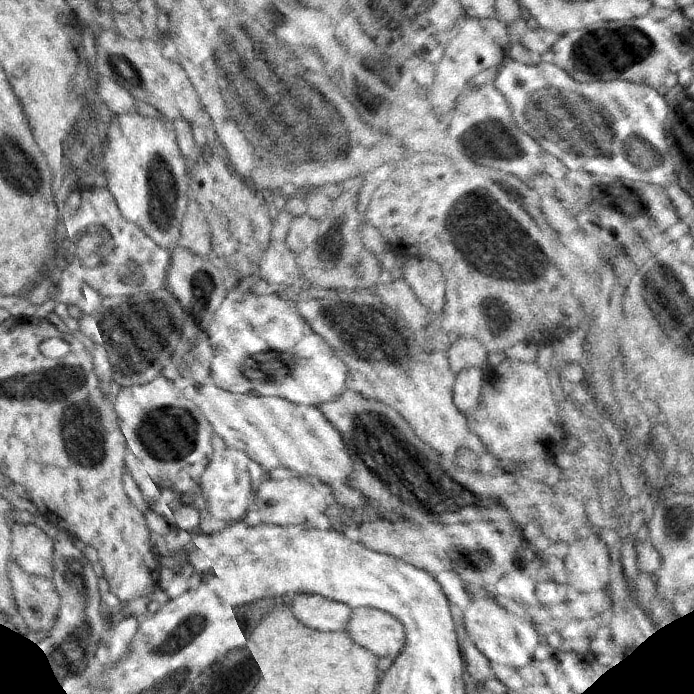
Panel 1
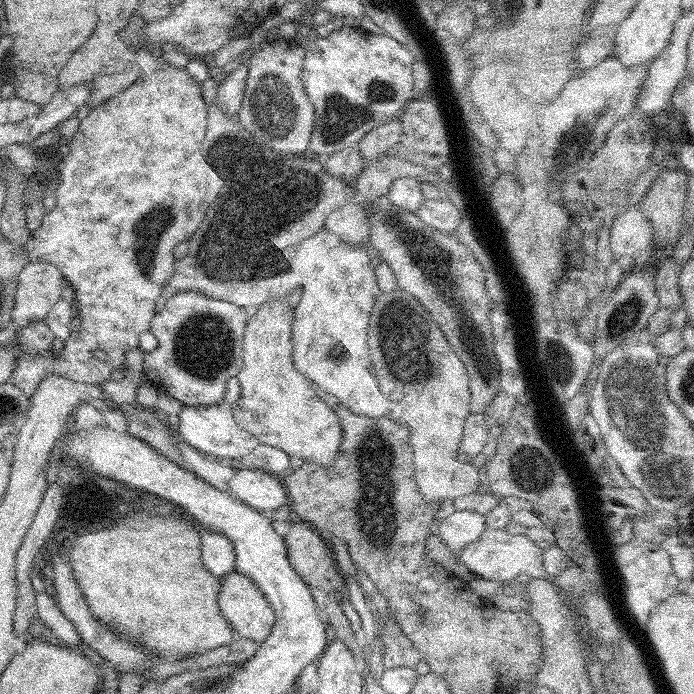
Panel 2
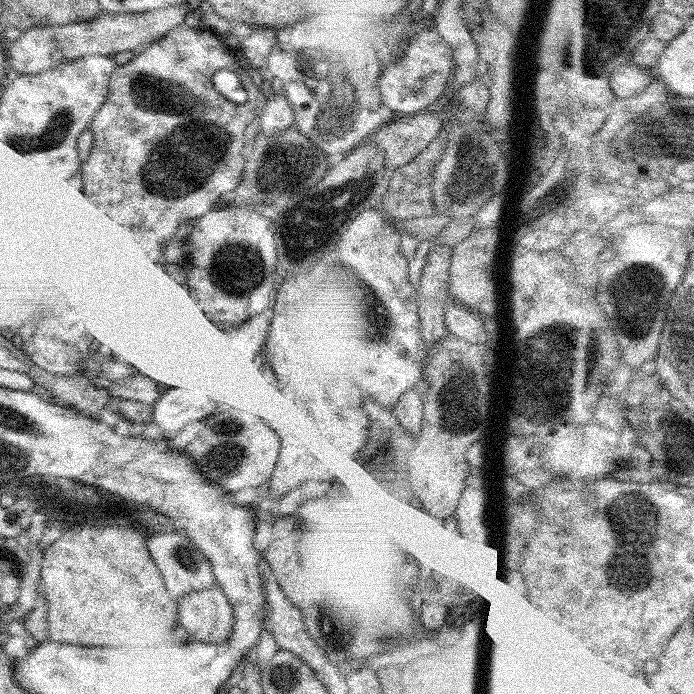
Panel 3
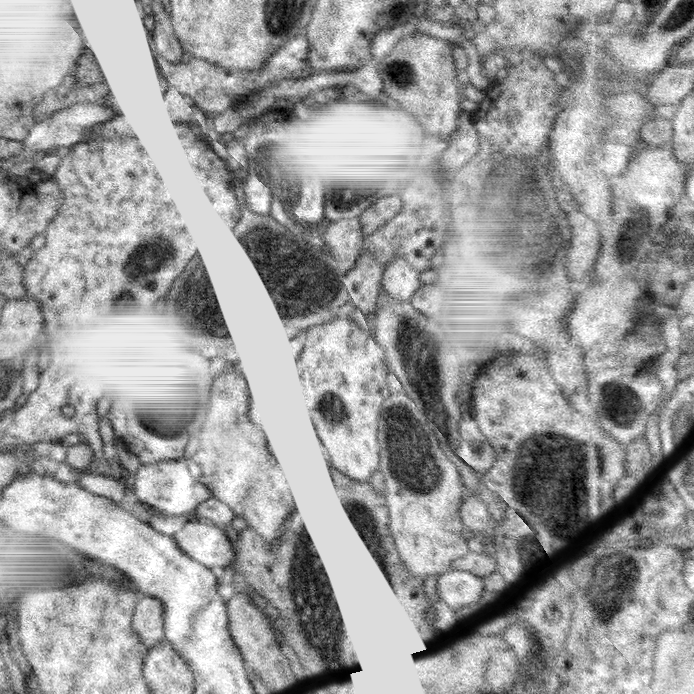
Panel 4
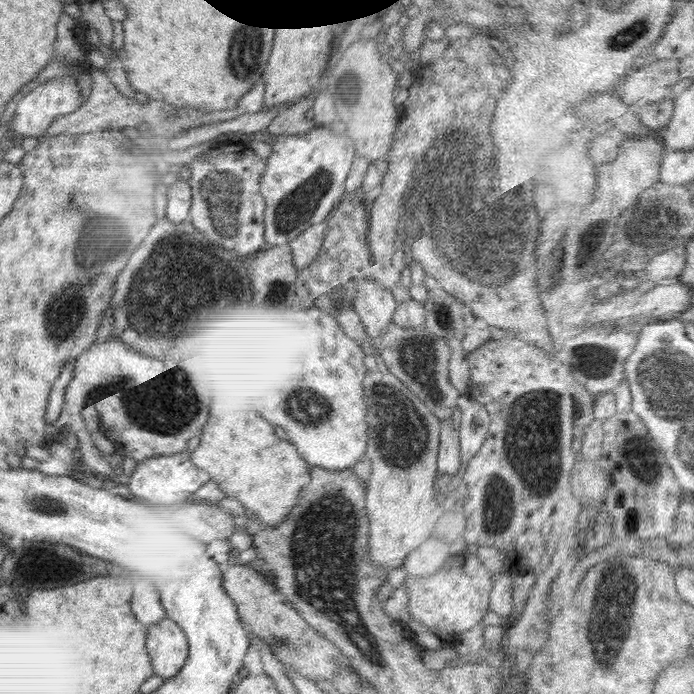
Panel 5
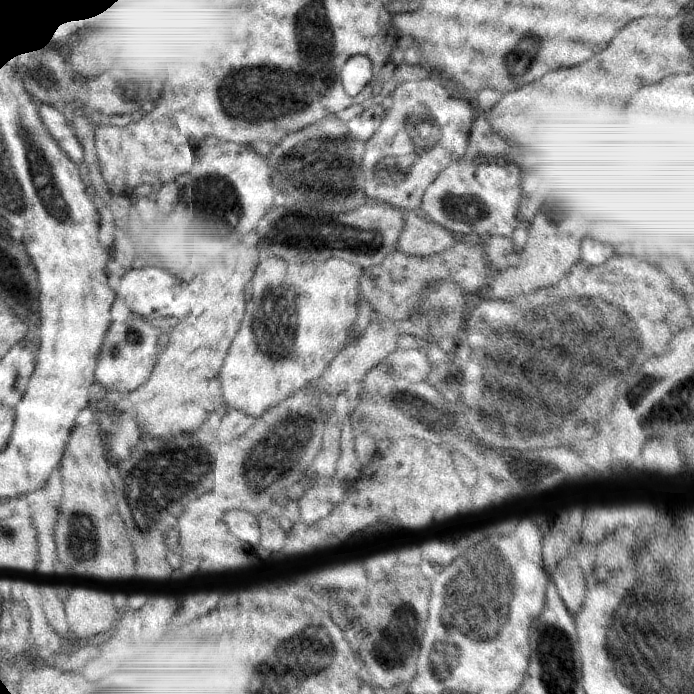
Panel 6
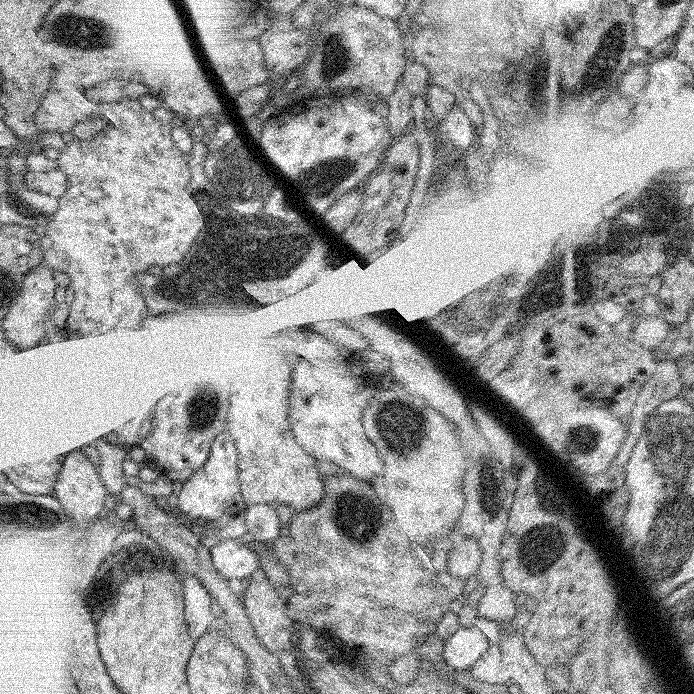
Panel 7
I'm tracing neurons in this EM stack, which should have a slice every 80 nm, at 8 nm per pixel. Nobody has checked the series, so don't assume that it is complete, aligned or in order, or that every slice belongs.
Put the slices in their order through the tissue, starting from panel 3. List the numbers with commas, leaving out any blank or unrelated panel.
3, 6, 1, 5, 4, 2, 7

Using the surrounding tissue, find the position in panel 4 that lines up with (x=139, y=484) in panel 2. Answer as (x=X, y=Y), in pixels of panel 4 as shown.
(x=87, y=541)

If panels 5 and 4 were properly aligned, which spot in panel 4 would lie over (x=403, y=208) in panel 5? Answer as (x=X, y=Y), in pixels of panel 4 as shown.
(x=482, y=189)

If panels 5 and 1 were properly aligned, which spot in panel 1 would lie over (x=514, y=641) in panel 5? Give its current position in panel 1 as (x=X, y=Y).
(x=604, y=391)

